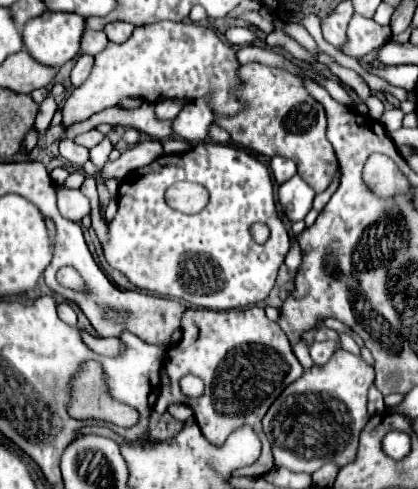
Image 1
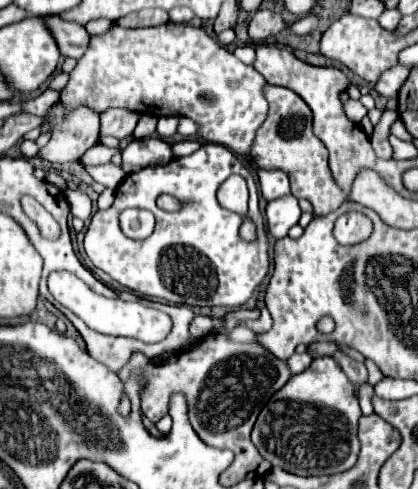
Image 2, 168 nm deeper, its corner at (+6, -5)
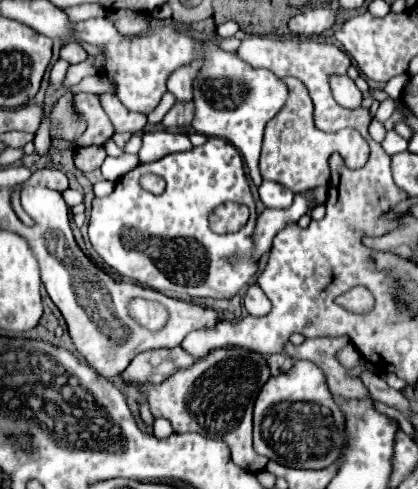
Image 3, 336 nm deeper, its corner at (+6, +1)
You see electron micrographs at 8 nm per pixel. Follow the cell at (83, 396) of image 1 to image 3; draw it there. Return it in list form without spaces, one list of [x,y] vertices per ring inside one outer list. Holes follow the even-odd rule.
[[[216,350],[192,368],[180,370],[162,384],[136,386],[146,392],[154,418],[170,420],[174,432],[198,432],[228,444],[232,460],[244,470],[258,458],[252,448],[252,408],[258,390],[270,378],[266,360],[252,350]]]

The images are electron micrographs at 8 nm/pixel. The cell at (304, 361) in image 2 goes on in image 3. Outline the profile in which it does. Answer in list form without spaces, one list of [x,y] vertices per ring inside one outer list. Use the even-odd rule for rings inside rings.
[[[268,354],[266,362],[268,362],[268,368],[270,368],[272,376],[276,376],[280,372],[288,372],[288,368],[294,364],[294,360],[284,356],[284,354]]]

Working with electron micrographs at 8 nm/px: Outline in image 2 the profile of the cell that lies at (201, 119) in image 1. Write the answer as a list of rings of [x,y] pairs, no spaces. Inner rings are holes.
[[[162,116],[158,118],[158,128],[156,132],[162,136],[162,138],[168,138],[168,136],[174,136],[178,132],[178,118],[176,116]]]

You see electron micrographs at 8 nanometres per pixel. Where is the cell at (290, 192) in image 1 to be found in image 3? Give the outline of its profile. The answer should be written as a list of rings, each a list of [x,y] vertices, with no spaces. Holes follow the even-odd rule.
[[[306,190],[304,194],[294,196],[294,204],[288,210],[274,210],[266,208],[258,218],[256,218],[256,228],[252,234],[252,260],[258,262],[270,248],[272,248],[272,238],[280,228],[284,228],[288,222],[296,222],[302,214],[308,210],[312,190]]]

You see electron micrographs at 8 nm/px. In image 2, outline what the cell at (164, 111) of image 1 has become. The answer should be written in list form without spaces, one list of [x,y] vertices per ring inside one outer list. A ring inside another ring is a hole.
[[[146,136],[140,140],[132,140],[124,152],[122,152],[122,170],[126,174],[134,174],[146,166],[154,164],[168,164],[172,160],[172,150],[170,144],[156,138],[156,136]]]

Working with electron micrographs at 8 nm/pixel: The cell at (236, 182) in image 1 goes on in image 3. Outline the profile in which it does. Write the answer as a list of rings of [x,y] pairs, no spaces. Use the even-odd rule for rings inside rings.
[[[208,138],[204,146],[198,146],[194,150],[168,154],[156,162],[136,166],[134,170],[130,170],[126,176],[122,176],[116,182],[116,188],[110,196],[94,198],[90,224],[88,224],[88,236],[94,250],[102,256],[102,260],[110,268],[114,268],[118,274],[126,276],[128,280],[140,286],[158,290],[162,294],[176,294],[186,298],[234,298],[242,288],[250,284],[250,278],[258,270],[258,266],[250,260],[254,222],[256,222],[256,208],[254,208],[254,198],[248,186],[248,178],[244,174],[242,156],[226,140]],[[146,172],[154,172],[166,180],[164,194],[154,196],[140,188],[138,180]],[[224,202],[246,204],[250,208],[250,222],[238,232],[214,234],[208,226],[208,216],[214,210],[214,206],[220,206]],[[228,256],[238,256],[240,262],[230,264],[226,260]]]

